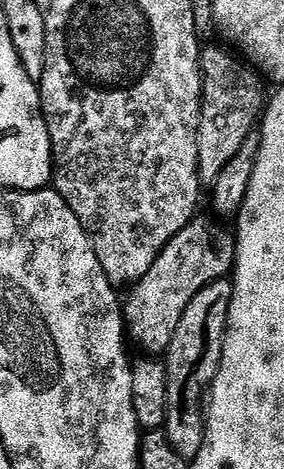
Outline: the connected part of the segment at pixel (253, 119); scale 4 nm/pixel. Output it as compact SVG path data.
M217 45L209 49L208 46L208 55L201 58L199 175L202 186L205 187L212 187L216 183L219 175L223 175L227 163L231 163L231 159L239 155L239 147L243 147L243 143L254 136L267 108L266 82L262 74L240 56L234 55L228 48L225 49L220 49Z

